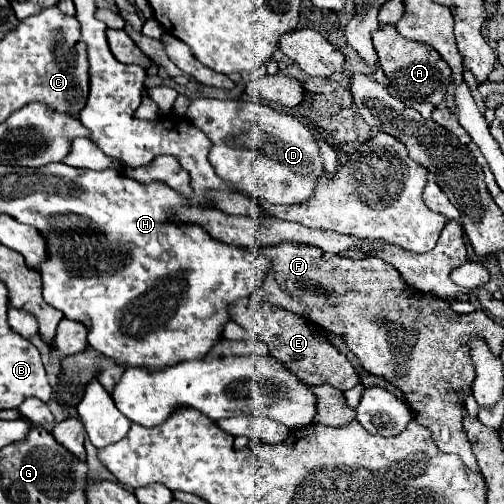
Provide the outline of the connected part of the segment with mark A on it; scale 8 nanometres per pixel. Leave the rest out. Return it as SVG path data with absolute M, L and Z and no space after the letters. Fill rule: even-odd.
M382 25L380 29L376 29L372 33L372 41L378 53L378 65L384 69L386 77L390 79L390 87L402 101L430 101L432 105L444 101L448 85L452 83L450 67L434 47L420 41L404 39L394 25Z

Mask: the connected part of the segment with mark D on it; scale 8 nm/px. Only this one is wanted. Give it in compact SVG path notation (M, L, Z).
M190 97L186 117L210 135L214 145L208 159L224 181L236 183L256 199L280 205L300 203L312 195L316 177L322 173L322 159L310 129L296 117L254 101L218 101L206 97Z

